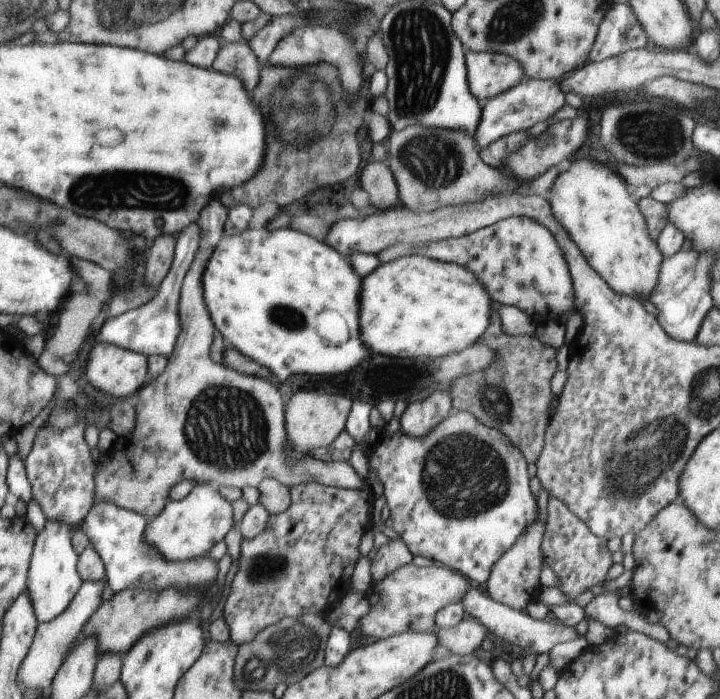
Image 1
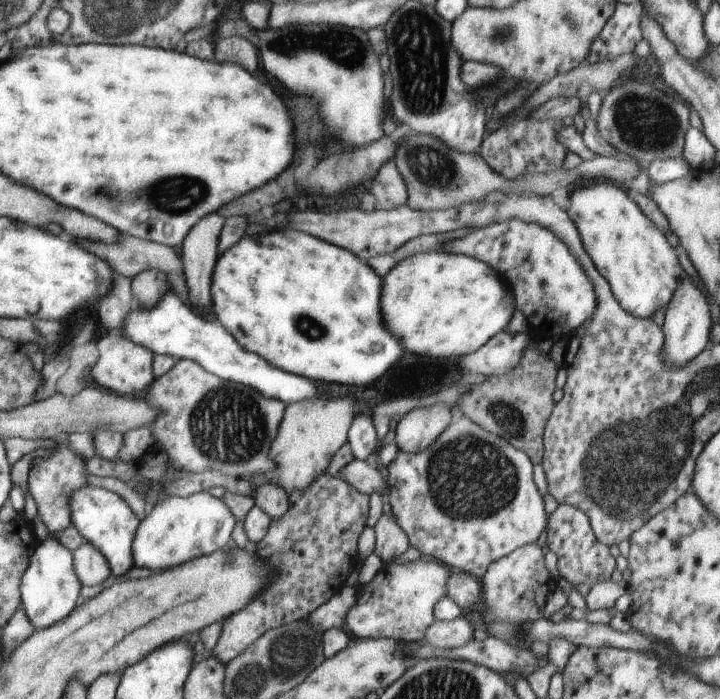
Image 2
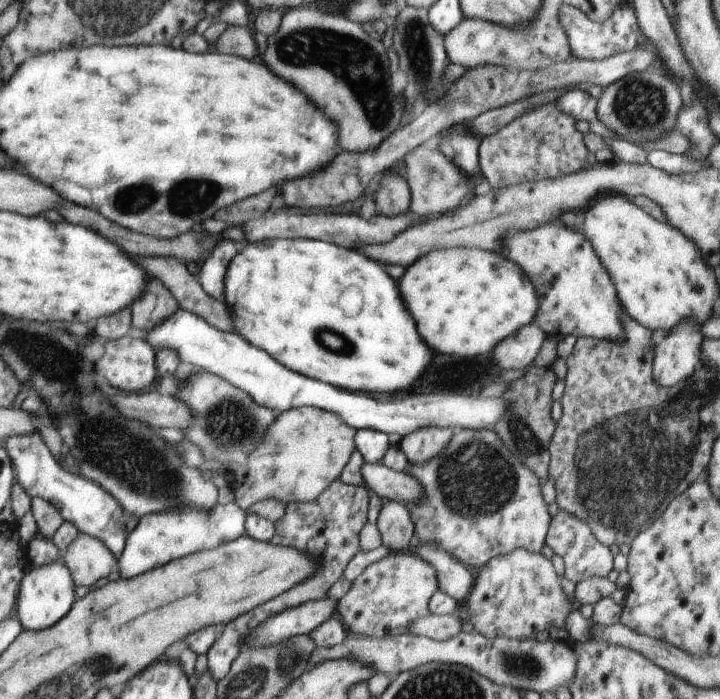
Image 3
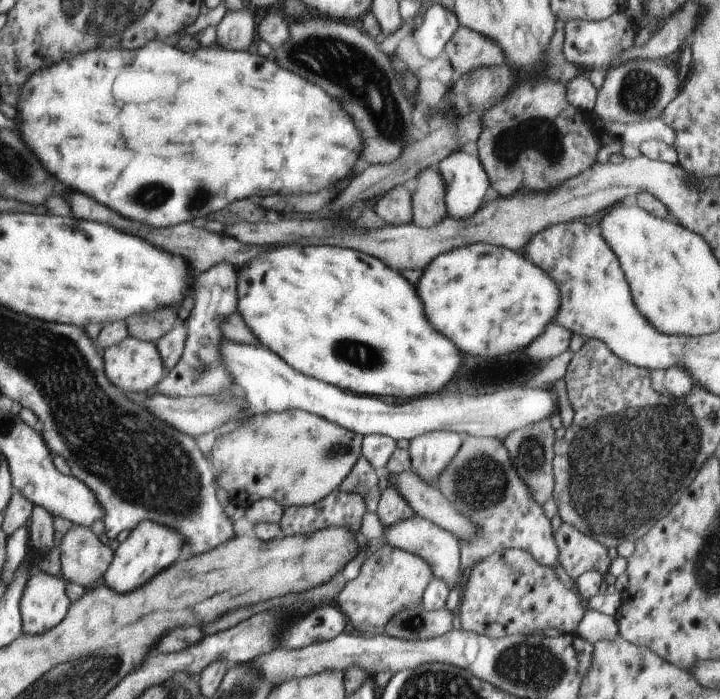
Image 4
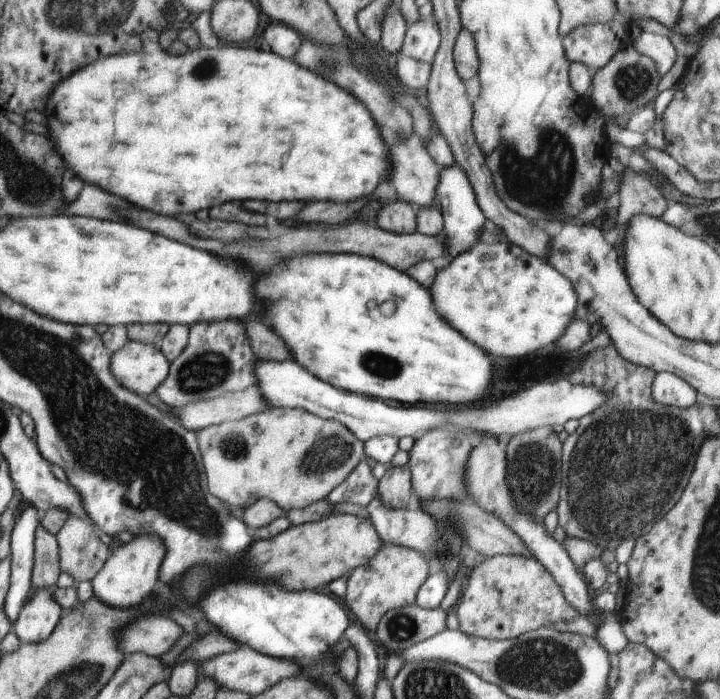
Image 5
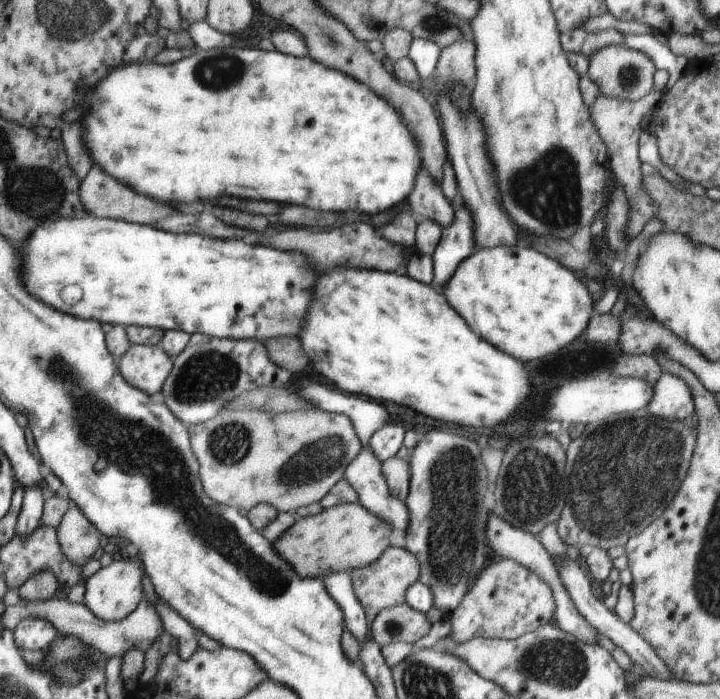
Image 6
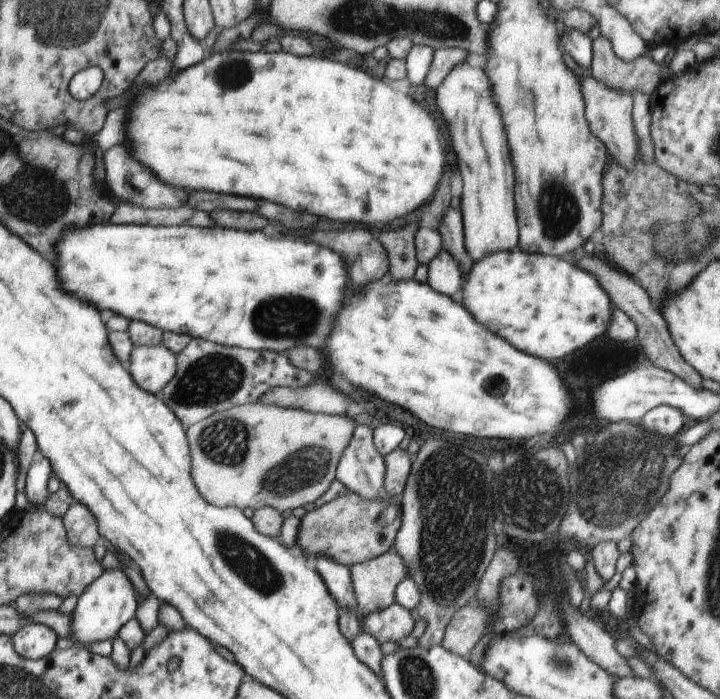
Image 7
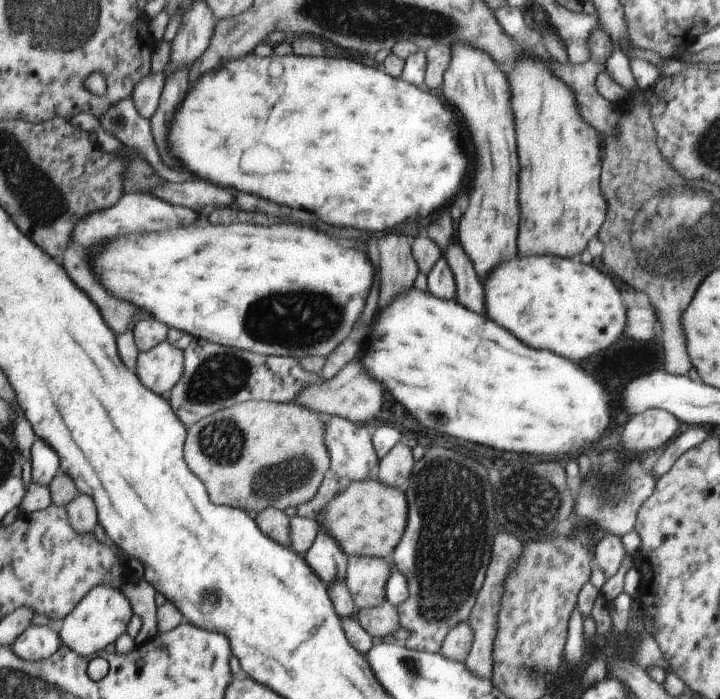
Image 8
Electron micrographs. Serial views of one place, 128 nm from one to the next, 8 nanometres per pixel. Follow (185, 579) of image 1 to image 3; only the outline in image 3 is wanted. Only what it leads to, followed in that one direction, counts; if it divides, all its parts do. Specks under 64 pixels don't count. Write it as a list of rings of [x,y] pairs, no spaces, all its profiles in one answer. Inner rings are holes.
[[[37,432],[24,436],[10,436],[4,443],[8,446],[12,458],[16,462],[16,474],[19,475],[19,485],[24,486],[26,494],[32,497],[48,500],[62,516],[64,521],[71,522],[80,533],[92,535],[100,539],[120,558],[131,533],[127,532],[127,512],[114,495],[108,494],[99,483],[82,476],[74,476],[68,470],[60,468],[56,458],[52,458],[46,444],[40,440]]]

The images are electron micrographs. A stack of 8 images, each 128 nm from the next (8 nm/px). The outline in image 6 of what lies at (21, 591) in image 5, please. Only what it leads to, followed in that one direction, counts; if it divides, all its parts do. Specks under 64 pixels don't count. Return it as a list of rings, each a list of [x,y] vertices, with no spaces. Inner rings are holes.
[[[36,486],[35,489],[24,489],[23,502],[15,526],[15,535],[28,538],[40,526],[44,502],[47,497],[46,489]]]

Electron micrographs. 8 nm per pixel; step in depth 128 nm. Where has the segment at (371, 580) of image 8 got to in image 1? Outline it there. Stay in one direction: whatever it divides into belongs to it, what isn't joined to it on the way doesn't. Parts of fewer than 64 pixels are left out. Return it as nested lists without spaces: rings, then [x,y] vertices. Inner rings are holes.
[[[406,564],[383,583],[370,583],[364,593],[370,602],[370,612],[358,622],[358,629],[362,634],[379,640],[405,631],[435,632],[436,613],[449,604],[462,603],[468,590],[468,579],[450,567]]]

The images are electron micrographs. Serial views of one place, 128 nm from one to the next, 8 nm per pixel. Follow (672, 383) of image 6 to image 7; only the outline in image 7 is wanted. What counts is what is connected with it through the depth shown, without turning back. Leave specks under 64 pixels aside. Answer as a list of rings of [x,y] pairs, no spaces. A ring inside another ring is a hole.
[[[660,404],[649,410],[639,421],[640,426],[648,432],[654,432],[662,438],[672,438],[685,424],[686,414],[682,410]]]

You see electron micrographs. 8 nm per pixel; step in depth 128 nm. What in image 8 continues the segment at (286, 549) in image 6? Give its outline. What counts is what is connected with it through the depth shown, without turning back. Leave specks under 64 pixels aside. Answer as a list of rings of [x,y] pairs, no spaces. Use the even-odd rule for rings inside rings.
[[[365,479],[346,483],[341,492],[326,504],[318,522],[347,556],[384,558],[400,543],[407,526],[408,510],[404,491],[384,485],[380,480]]]

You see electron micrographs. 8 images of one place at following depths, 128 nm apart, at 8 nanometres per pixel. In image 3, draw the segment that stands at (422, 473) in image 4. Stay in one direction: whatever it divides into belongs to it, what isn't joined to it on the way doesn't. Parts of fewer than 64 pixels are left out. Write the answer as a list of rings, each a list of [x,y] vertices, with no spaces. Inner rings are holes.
[[[420,428],[412,434],[402,436],[398,446],[404,452],[409,464],[424,464],[440,454],[452,440],[451,428]]]

